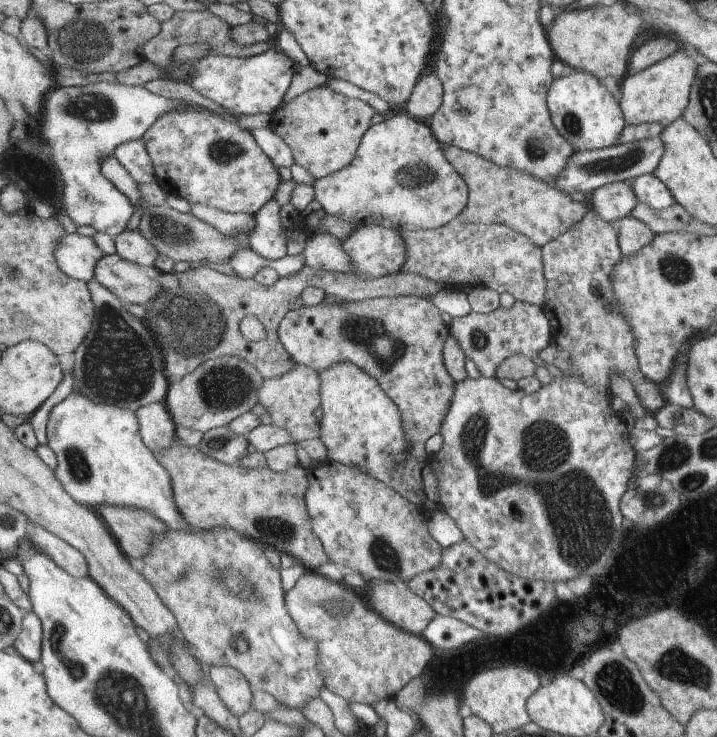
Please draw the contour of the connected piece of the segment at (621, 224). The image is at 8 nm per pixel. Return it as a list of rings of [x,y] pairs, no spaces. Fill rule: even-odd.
[[[631,216],[623,217],[616,222],[619,229],[619,248],[622,248],[624,257],[632,257],[646,247],[655,234],[653,229]]]

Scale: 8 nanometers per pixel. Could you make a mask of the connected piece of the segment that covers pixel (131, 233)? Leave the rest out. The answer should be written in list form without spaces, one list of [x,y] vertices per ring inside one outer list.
[[[139,228],[126,230],[115,239],[117,252],[126,259],[136,262],[141,266],[153,267],[157,262],[160,252],[157,247],[146,239],[144,232]]]

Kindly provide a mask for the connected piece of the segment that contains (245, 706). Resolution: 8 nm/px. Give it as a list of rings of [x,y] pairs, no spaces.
[[[211,666],[207,676],[237,718],[253,708],[255,690],[240,670],[231,666]]]

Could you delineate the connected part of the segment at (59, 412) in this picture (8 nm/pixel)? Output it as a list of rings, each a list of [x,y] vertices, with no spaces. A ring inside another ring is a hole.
[[[74,391],[73,395],[53,409],[48,424],[48,443],[54,448],[58,458],[57,468],[54,469],[56,476],[79,504],[95,511],[105,505],[143,509],[158,516],[174,531],[199,532],[182,515],[174,495],[171,474],[145,444],[136,412],[116,404],[93,402],[90,398]]]

